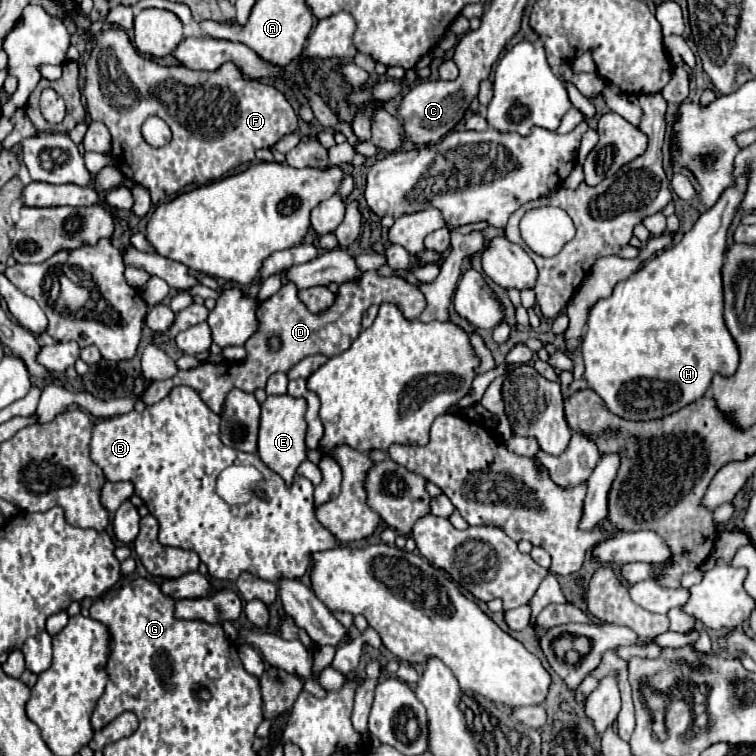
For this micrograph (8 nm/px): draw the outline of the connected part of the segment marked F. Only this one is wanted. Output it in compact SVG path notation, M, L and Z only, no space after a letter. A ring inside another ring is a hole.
M108 28L98 34L90 58L86 62L86 84L84 84L86 112L92 120L100 120L108 126L112 134L112 148L122 148L114 156L116 166L124 176L142 184L150 190L152 202L164 202L168 196L182 192L186 186L202 186L212 180L220 180L230 170L240 168L256 160L258 148L274 146L282 136L298 130L298 114L292 110L288 100L276 88L270 88L258 80L246 80L234 64L226 64L216 72L190 70L186 66L160 66L148 56L140 54L130 42L122 28ZM148 116L160 116L172 130L170 144L162 148L152 148L144 142L140 128Z

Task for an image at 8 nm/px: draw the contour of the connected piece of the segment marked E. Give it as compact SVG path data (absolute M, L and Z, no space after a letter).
M282 394L282 396L268 396L260 406L262 406L262 416L260 416L258 454L272 472L282 476L284 482L290 484L294 480L296 468L300 466L300 462L306 460L306 444L304 444L306 400L294 398L290 394Z

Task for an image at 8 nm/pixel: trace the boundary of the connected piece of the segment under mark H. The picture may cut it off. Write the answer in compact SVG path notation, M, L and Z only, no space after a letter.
M746 176L738 178L724 194L722 198L710 208L706 210L698 222L694 224L694 228L690 232L684 234L682 242L672 246L672 248L666 248L664 252L660 252L656 258L648 260L642 264L642 268L632 274L628 280L622 280L616 284L614 292L610 298L604 298L600 302L596 302L596 306L590 310L590 316L588 316L588 328L586 328L586 334L584 334L584 340L582 340L582 356L584 356L584 364L586 364L586 380L588 380L588 386L606 402L606 406L610 406L610 410L614 410L614 414L626 418L626 420L654 420L654 418L664 418L672 412L678 412L680 408L688 406L690 402L698 400L704 396L704 392L710 388L710 382L712 382L712 376L716 372L720 372L722 376L732 376L738 368L738 346L734 342L734 338L730 336L726 324L724 324L724 296L722 296L722 276L720 276L720 270L722 270L722 262L724 262L724 250L726 250L726 232L728 232L728 226L732 224L732 218L736 214L736 208L740 206L740 200L742 200L742 194L746 190Z

